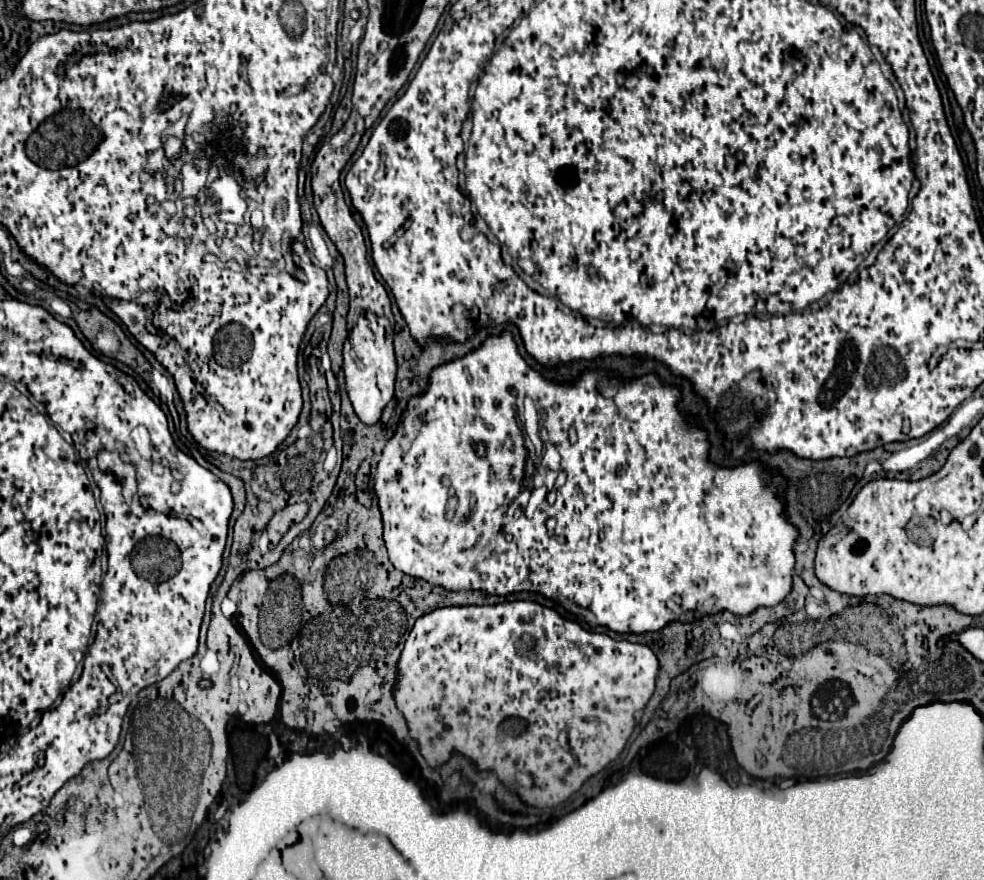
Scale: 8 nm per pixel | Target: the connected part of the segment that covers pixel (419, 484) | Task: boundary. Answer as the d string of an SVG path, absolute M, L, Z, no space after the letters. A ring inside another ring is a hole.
M502 333L502 335L490 335L490 337L488 337L488 339L486 339L486 343L484 343L484 345L482 345L482 347L480 347L480 349L476 349L476 351L472 351L472 353L468 353L468 355L466 355L466 357L464 357L464 359L456 359L456 361L452 361L452 363L446 363L446 365L440 365L440 367L436 367L436 369L434 369L434 371L432 371L432 373L430 373L430 387L428 387L428 389L426 389L426 391L424 391L424 393L422 393L422 395L418 395L418 397L412 397L412 399L410 399L410 403L408 403L408 409L406 409L406 413L404 413L404 415L402 415L402 423L400 423L400 427L398 427L398 431L396 431L396 435L394 435L394 437L392 437L392 439L390 439L390 441L388 441L388 443L386 443L386 447L384 447L384 451L382 451L382 459L380 459L380 463L378 463L378 471L376 471L376 483L374 483L374 491L376 491L376 495L378 495L378 503L380 503L380 511L382 511L382 519L384 519L384 541L386 541L386 549L388 549L388 555L390 555L390 561L392 561L392 563L394 563L394 567L396 567L396 569L400 569L400 571L404 571L404 573L406 573L406 575L412 575L412 577L418 577L418 579L424 579L424 581L428 581L428 583L432 583L432 585L440 585L440 587L444 587L444 589L450 589L450 591L466 591L466 589L486 589L486 591L488 591L488 593L490 593L490 595L510 595L510 593L518 593L518 591L538 591L538 593L542 593L542 595L544 595L544 597L548 597L548 599L554 599L554 601L558 601L558 603L560 603L560 605L562 605L562 607L566 607L566 609L568 609L568 611L570 611L570 613L574 613L574 615L576 615L576 617L580 617L580 609L586 609L586 611L588 611L588 613L590 613L590 617L594 617L594 623L596 623L596 625L604 625L604 627L610 627L610 629L612 629L612 631L616 631L616 633L648 633L648 631L660 631L660 629L662 629L662 627L664 627L664 625L666 625L666 623L670 623L670 621L686 621L686 623L690 623L690 621L696 621L696 619L700 619L700 617L704 617L704 615L710 615L710 613L718 613L718 611L724 611L724 609L726 609L726 611L732 611L732 613L734 613L734 615L748 615L748 611L754 611L754 609L756 609L756 607L774 607L774 605L776 605L776 603L780 603L780 601L782 601L782 599L784 599L784 597L786 597L786 595L788 595L788 591L792 591L792 577L793 577L793 575L792 575L792 574L793 574L793 570L794 570L794 564L795 564L795 556L794 556L794 551L792 551L792 547L794 547L794 543L796 543L796 540L797 540L797 538L798 538L798 531L797 531L797 529L796 529L796 528L795 528L795 527L794 527L794 526L793 526L793 525L792 525L792 524L791 524L791 523L789 523L789 522L788 522L788 520L787 520L787 517L786 517L786 515L785 515L785 513L784 513L784 501L782 501L782 499L781 499L781 498L780 498L780 493L781 493L781 491L782 491L782 490L783 490L783 489L784 489L784 488L785 488L785 487L786 487L786 481L785 481L785 479L784 479L784 478L783 478L783 477L782 477L782 476L780 476L780 475L779 475L779 474L777 474L777 473L776 473L776 472L775 472L775 471L772 471L772 470L769 470L769 469L762 469L762 468L761 468L761 467L760 467L760 463L758 463L758 461L751 461L751 462L750 462L750 463L746 463L746 465L740 465L740 467L734 467L734 469L718 469L718 467L716 467L716 465L714 465L714 463L710 463L710 461L708 461L708 459L706 459L706 455L708 455L708 449L710 449L710 443L708 443L708 441L706 441L706 431L702 431L702 429L698 429L698 427L696 427L696 423L694 423L694 421L690 421L690 419L686 419L686 417L684 417L684 415L680 415L680 411L678 411L678 409L676 409L676 401L678 401L678 399L680 399L680 389L678 389L678 387L666 387L666 385L664 385L664 383L660 383L660 379L658 379L658 377L654 377L654 375L644 375L644 377L638 377L638 379L628 379L628 381L622 381L622 379L610 379L610 377L602 377L602 373L598 373L598 371L588 371L588 373L584 373L584 375L582 375L582 377L578 377L578 379L576 379L576 381L574 381L574 383L570 383L570 385L560 385L560 383L552 383L552 381L546 381L546 379L544 379L544 377L542 377L542 375L540 375L540 373L536 373L536 371L534 371L534 369L532 369L532 367L530 367L530 365L528 365L528 363L526 363L526 361L524 361L524 359L522 359L522 357L520 357L520 353L518 353L518 349L516 349L516 343L514 343L514 339L512 339L512 335L510 335L510 333ZM514 391L518 391L518 393L522 393L522 397L532 397L532 401L534 401L534 405L538 405L538 413L542 413L542 411L544 411L544 413L546 413L546 417L544 417L544 415L540 415L540 421L544 421L544 427L546 427L546 429L548 429L548 435L550 435L550 443L552 443L552 445L554 445L554 447L556 447L556 449L558 449L558 451L560 451L560 455L562 455L562 465L560 465L560 467L562 467L562 471L564 471L564 473L566 473L566 477L568 477L568 479L566 479L566 483L564 483L564 485L562 485L562 487L558 487L558 489L556 489L556 501L554 501L554 503L552 503L552 505L550 505L550 503L548 503L548 501L546 501L546 503L544 503L544 505L540 505L540 511L536 511L536 513L534 513L534 517L536 517L536 521L534 521L534 525L532 525L532 521L530 521L530 523L526 523L526 521L528 521L528 519L526 519L526 517L522 517L522 521L520 521L520 519L518 519L518 523L514 523L514 527L510 527L510 529L508 529L508 533L506 533L506 531L504 531L504 527L508 527L508 523L510 523L510 521L512 521L512 517L516 517L516 515L518 515L518 513L512 513L512 511L514 511L514 509L512 509L512 501L514 501L514 489L516 489L516 487L512 487L512 485L510 485L510 483L512 483L512 480L513 480L513 481L522 481L522 480L523 480L523 478L524 478L524 476L525 476L525 473L524 473L524 472L525 472L525 462L526 462L526 458L527 458L527 451L526 451L526 449L525 449L525 448L524 448L524 445L519 445L519 442L522 442L522 440L523 440L523 439L522 439L522 438L523 438L523 435L522 435L522 432L521 432L521 427L520 427L520 423L519 423L519 421L517 421L517 416L518 416L518 415L517 415L517 412L516 412L516 407L515 407L515 403L516 403L516 395L514 395ZM570 427L574 427L574 429L576 429L576 433L578 433L578 441L576 441L576 443L574 443L574 445L572 445L572 443L570 443L570 439L568 439L568 429L570 429ZM478 441L484 441L484 443L486 443L486 445L488 445L488 451L486 451L486 455L478 455L478 453L476 453L476 451L474 451L474 443L478 443ZM502 489L508 489L508 493L506 493L506 497L504 497L504 499L502 499ZM548 517L554 517L554 519L556 519L556 521L558 521L558 523L556 523L556 537L550 537L550 535L548 535L548 531L546 531L546 519L548 519Z

